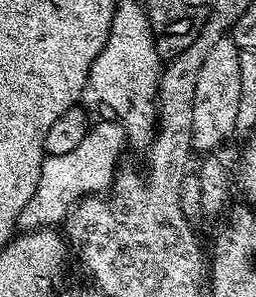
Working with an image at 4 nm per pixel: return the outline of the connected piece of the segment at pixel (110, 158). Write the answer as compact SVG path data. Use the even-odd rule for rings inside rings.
M112 119L107 120L98 124L95 122L89 128L86 139L82 139L74 151L67 155L45 156L38 187L34 187L30 203L22 207L18 222L21 230L59 226L84 198L103 194L111 186L121 164L120 152L126 149L126 138L123 125Z

